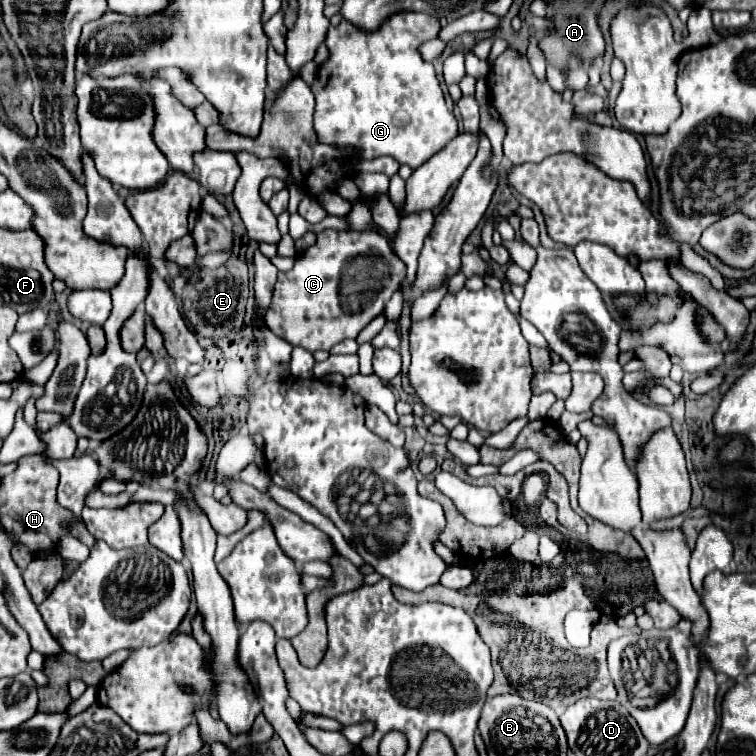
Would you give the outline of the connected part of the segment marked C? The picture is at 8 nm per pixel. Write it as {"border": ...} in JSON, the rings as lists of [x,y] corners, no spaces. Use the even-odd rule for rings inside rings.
{"border":[[[323,231],[317,235],[315,245],[295,257],[295,265],[287,273],[279,273],[275,291],[265,315],[269,329],[291,345],[301,345],[305,349],[329,351],[341,339],[355,339],[361,329],[377,317],[385,303],[391,299],[393,291],[405,281],[405,263],[391,251],[387,239],[373,231],[353,233],[353,231]]]}

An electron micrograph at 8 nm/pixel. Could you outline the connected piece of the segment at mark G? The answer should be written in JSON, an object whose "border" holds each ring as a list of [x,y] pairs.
{"border":[[[397,13],[397,17],[389,17],[389,21],[385,21],[377,33],[361,33],[361,29],[353,29],[349,21],[341,21],[337,27],[331,27],[325,39],[331,55],[319,67],[317,79],[311,87],[317,101],[313,129],[319,143],[351,151],[351,155],[357,159],[377,159],[381,155],[391,155],[401,165],[417,169],[447,141],[451,141],[457,135],[457,121],[445,105],[433,65],[425,63],[417,53],[417,47],[423,41],[435,39],[437,33],[439,19],[425,13]]]}

